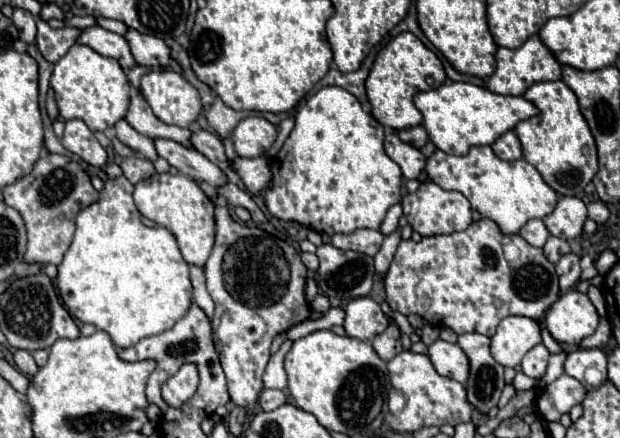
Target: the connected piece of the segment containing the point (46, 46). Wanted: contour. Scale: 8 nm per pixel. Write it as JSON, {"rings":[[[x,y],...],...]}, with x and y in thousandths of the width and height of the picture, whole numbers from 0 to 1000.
{"rings":[[[66,39],[60,48],[60,107],[69,121],[69,130],[82,144],[92,144],[115,103],[124,98],[124,84],[131,66],[121,62],[98,62],[98,66],[82,66]]]}

